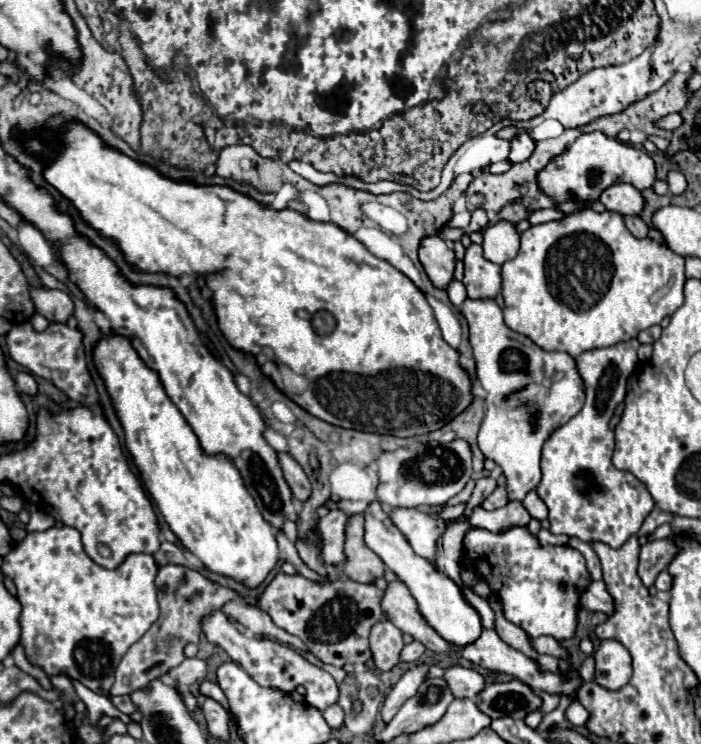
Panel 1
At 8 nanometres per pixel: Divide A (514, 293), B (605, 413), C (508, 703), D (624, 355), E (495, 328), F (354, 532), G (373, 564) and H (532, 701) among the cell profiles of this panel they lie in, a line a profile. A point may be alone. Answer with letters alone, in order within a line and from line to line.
A
B D
C H
E
F G

